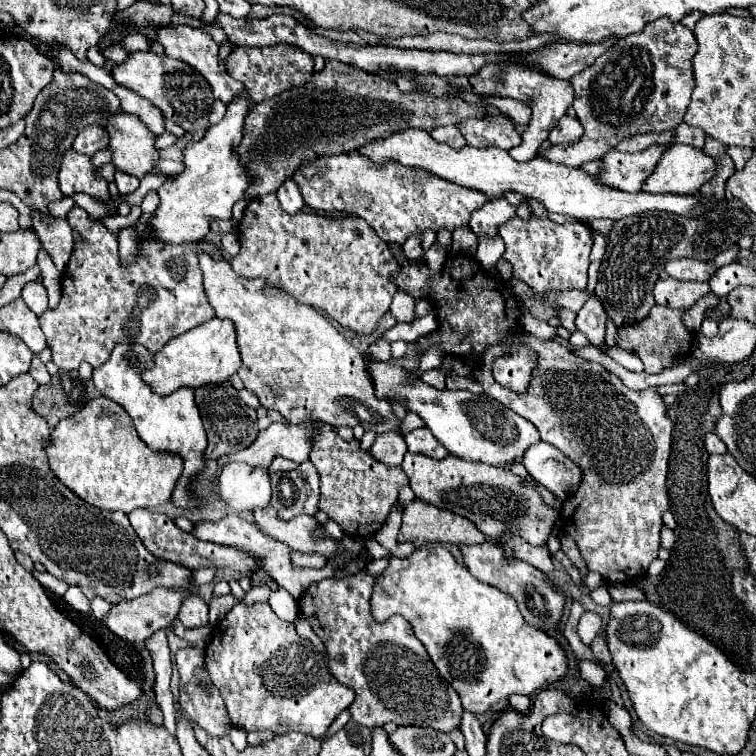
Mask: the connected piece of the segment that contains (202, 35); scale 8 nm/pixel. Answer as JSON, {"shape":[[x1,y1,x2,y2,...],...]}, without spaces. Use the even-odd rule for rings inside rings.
{"shape":[[191,25,161,27,161,29,157,31,157,41,163,45,163,49,165,49,165,53,167,53,169,57,181,59,181,61,189,63,191,67,195,67,195,69,209,81,209,85,211,85,211,89,213,89,213,95,215,95,217,99,229,103,235,95,239,95,239,93,245,89,243,83,235,81,235,79,227,73,223,61,219,59,219,45,217,45,217,43,211,39,211,35,207,35,203,29,197,29,197,27,191,27]]}

